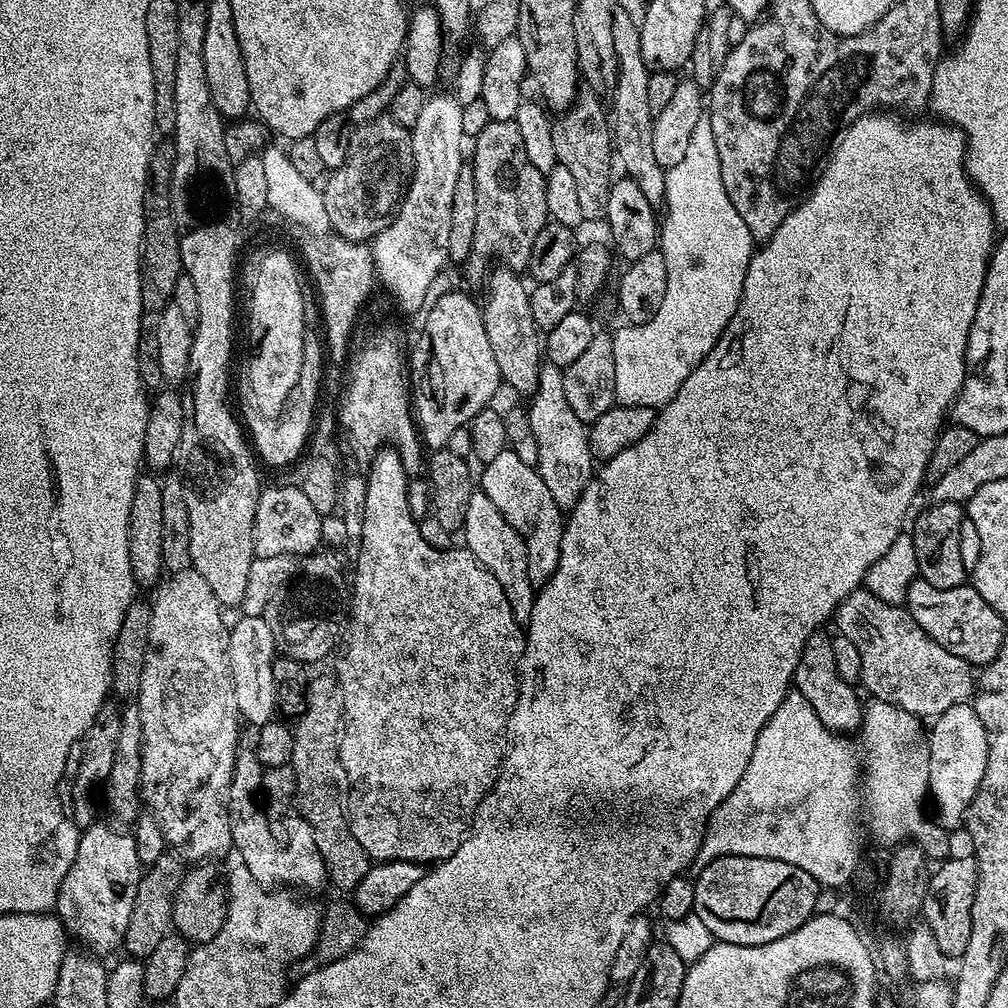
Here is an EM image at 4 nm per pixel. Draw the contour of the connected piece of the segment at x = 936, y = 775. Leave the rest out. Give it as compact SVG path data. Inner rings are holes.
M971 703L950 706L950 710L935 717L934 724L936 732L929 731L926 736L928 796L931 803L936 803L934 816L940 827L953 830L964 824L964 814L982 782L982 774L986 774L988 743Z

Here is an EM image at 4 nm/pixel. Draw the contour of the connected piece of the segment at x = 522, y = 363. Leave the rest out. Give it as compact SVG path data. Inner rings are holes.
M507 266L493 267L487 277L488 301L483 301L482 311L486 338L490 338L490 347L494 349L501 381L514 386L521 394L532 394L542 367L542 332L536 327L530 310L529 285L524 285L520 276L519 271Z

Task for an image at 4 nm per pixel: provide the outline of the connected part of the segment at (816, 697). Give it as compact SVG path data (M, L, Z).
M817 630L808 639L806 646L802 646L802 658L798 658L792 684L795 691L800 692L803 698L806 698L806 702L810 702L810 706L818 714L824 726L832 731L846 734L848 730L855 731L859 727L863 719L863 707L854 692L855 687L846 683L838 674L832 639L823 632Z

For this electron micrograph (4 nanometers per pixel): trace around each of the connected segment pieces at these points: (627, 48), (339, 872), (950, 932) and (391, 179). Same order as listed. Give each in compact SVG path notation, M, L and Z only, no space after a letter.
M620 4L612 10L613 39L616 54L616 90L612 96L612 110L610 106L610 127L615 155L624 163L624 168L629 177L642 190L646 201L653 206L664 203L666 190L666 170L658 166L654 158L654 138L652 137L652 112L649 99L646 98L647 82L650 69L642 58L640 27L635 15L632 16Z
M316 680L316 684L312 684L312 696L306 696L306 710L294 724L294 754L291 762L296 779L294 808L312 827L315 843L325 860L330 884L341 888L344 891L341 893L348 894L358 886L358 882L362 882L362 878L366 878L370 861L358 838L354 838L350 816L340 816L340 808L336 808L336 789L332 788L332 784L336 784L336 758L340 756L336 753L336 728L340 728L340 692L336 692L336 684L332 684L332 680Z
M953 855L939 865L940 868L928 878L928 889L922 909L922 920L928 924L932 934L939 941L940 950L947 958L959 958L970 940L970 914L974 906L976 885L976 862L971 855Z
M388 114L353 129L350 145L346 150L346 160L342 162L342 166L331 171L326 186L323 185L322 188L327 220L335 235L348 241L367 243L389 226L404 194L406 164L413 160L410 133L407 127L399 124Z

